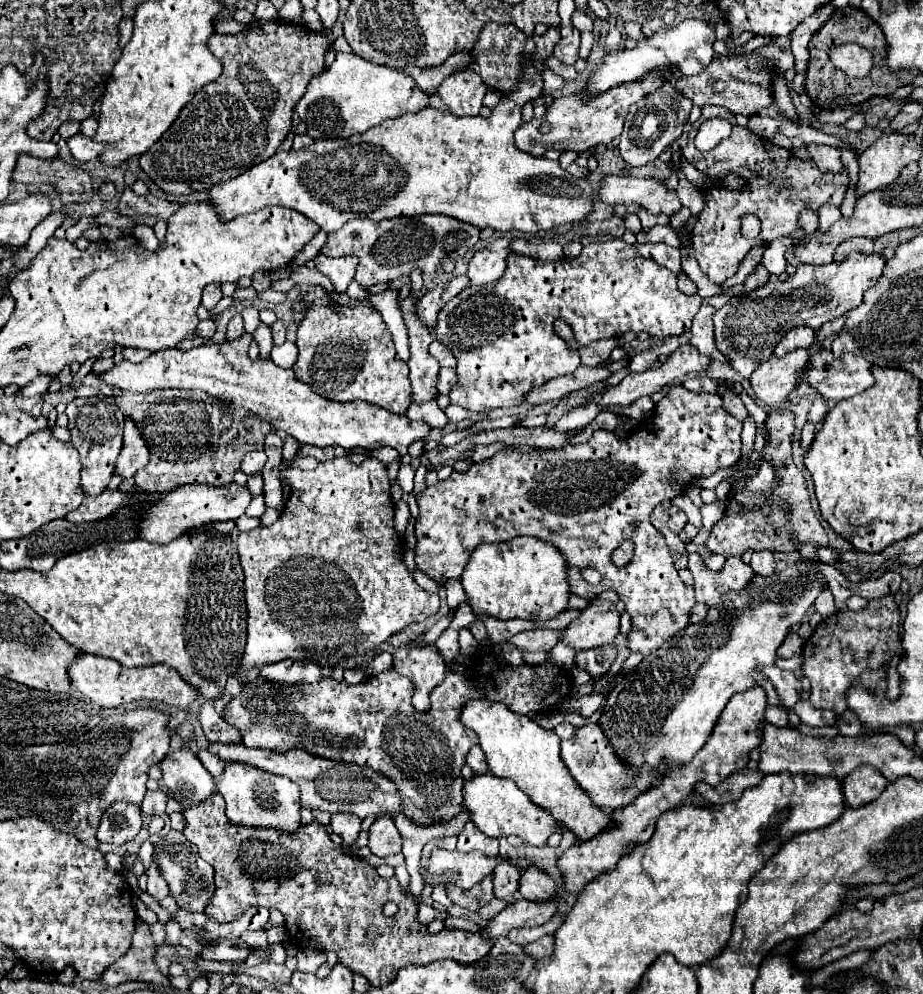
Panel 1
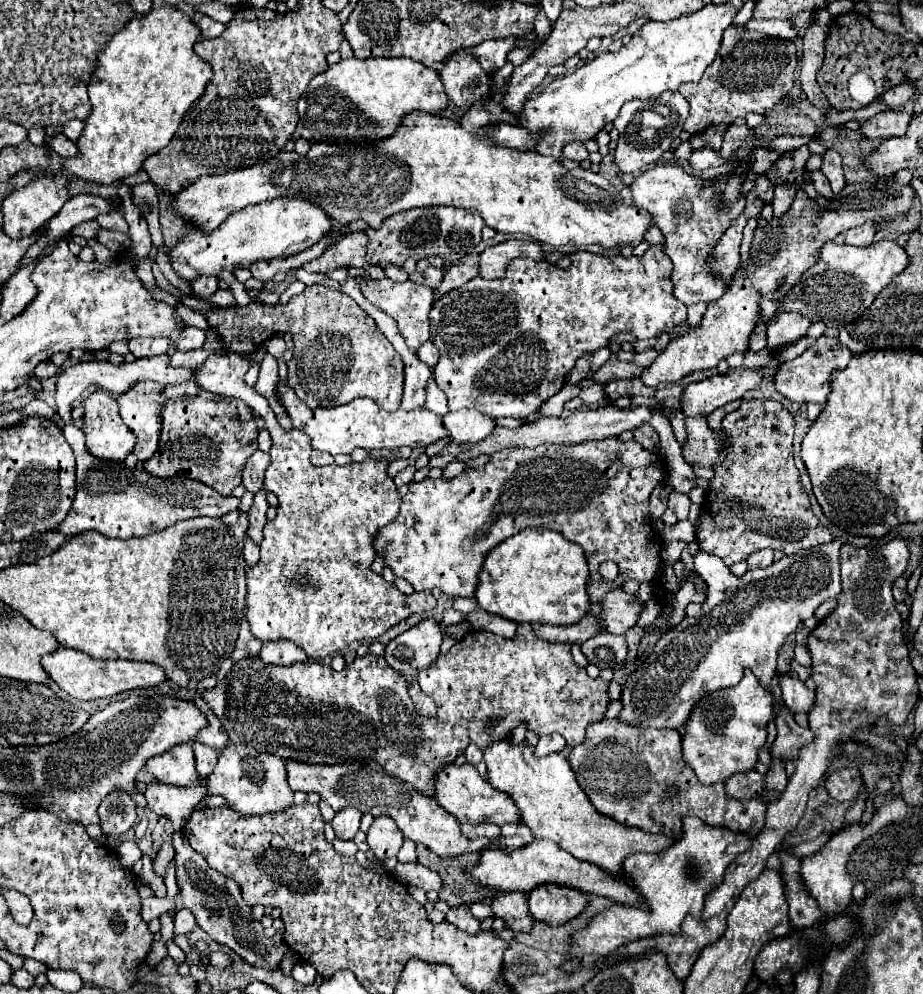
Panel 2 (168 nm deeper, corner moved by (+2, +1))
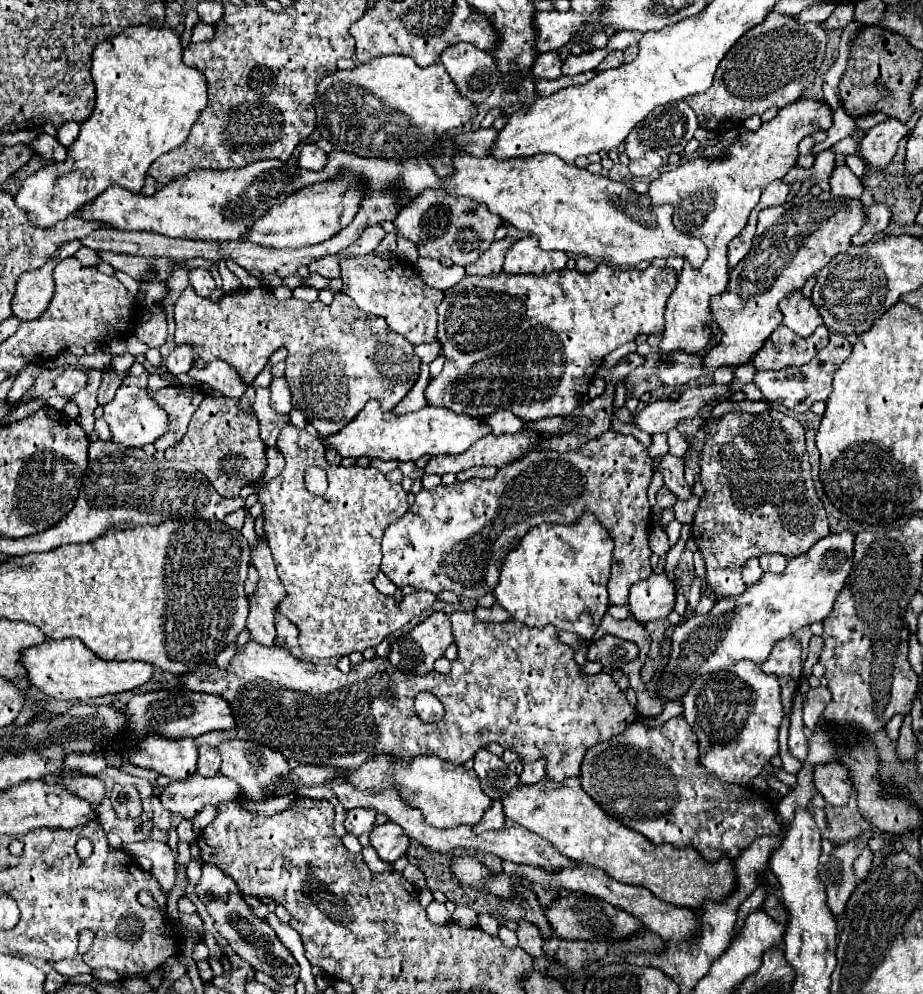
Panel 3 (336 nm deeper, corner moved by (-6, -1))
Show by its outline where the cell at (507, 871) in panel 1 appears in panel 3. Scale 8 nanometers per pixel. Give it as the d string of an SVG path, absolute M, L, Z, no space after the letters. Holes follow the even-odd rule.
M520 920L516 934L518 934L518 946L524 952L528 952L532 958L542 958L544 956L544 950L542 950L544 940L542 940L542 936L540 936L536 926L532 926L526 920Z

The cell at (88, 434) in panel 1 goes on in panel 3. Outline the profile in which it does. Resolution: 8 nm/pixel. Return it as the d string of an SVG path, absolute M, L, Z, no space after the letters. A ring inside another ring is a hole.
M120 386L114 400L108 402L104 406L104 420L108 422L110 430L112 430L112 440L118 444L124 444L128 448L142 448L146 444L156 442L162 434L166 434L168 430L168 412L164 408L160 408L144 388L138 386Z

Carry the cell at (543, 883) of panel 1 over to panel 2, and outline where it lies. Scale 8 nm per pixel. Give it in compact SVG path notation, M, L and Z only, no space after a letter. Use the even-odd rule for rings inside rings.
M540 884L528 892L528 906L536 920L544 920L550 926L564 924L566 920L578 916L588 902L588 896L572 890L560 888L558 884Z

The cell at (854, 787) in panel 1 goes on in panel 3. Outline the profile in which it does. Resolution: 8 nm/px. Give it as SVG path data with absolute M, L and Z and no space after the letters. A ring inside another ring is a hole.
M838 760L830 764L820 764L814 770L814 786L832 806L844 806L852 794L852 782L848 778L848 768Z

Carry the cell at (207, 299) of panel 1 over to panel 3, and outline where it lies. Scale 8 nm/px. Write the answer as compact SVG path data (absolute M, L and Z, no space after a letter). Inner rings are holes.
M204 268L190 270L190 284L198 296L208 296L216 288L216 282L214 282L210 270L204 270Z

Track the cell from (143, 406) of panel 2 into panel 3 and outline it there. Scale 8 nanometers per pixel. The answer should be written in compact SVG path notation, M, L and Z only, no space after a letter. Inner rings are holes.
M166 386L156 392L148 392L148 394L172 416L168 432L160 440L154 442L156 450L164 452L166 448L170 448L172 444L176 444L184 438L192 414L196 412L200 402L204 400L204 392L198 386L188 386L188 388Z

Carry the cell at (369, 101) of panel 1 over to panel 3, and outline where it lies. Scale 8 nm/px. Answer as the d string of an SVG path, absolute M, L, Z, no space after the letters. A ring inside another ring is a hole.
M380 56L356 66L354 70L338 70L326 76L318 86L314 108L322 138L332 142L336 150L362 158L384 158L398 162L426 154L446 132L464 126L478 114L476 104L458 94L456 84L440 62L420 68L408 56Z

